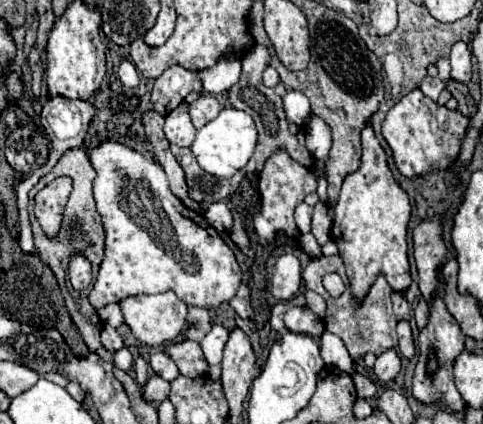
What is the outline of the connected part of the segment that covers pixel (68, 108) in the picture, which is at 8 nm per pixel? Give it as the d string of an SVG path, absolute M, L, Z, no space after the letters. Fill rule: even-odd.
M48 97L42 105L42 113L40 113L40 125L44 127L46 133L50 133L50 143L52 145L51 152L49 153L48 160L45 165L38 168L38 171L34 171L30 177L22 179L16 187L16 203L18 203L18 211L20 211L20 247L24 253L34 253L34 237L32 237L32 229L30 229L30 219L28 219L28 191L38 183L38 179L44 175L44 173L49 173L54 165L58 162L58 157L68 151L68 149L74 149L74 147L82 147L82 141L88 133L88 127L90 127L90 121L94 119L96 115L96 105L90 103L90 101L72 101L72 99L66 99L66 97ZM58 135L66 135L64 139L58 139Z

